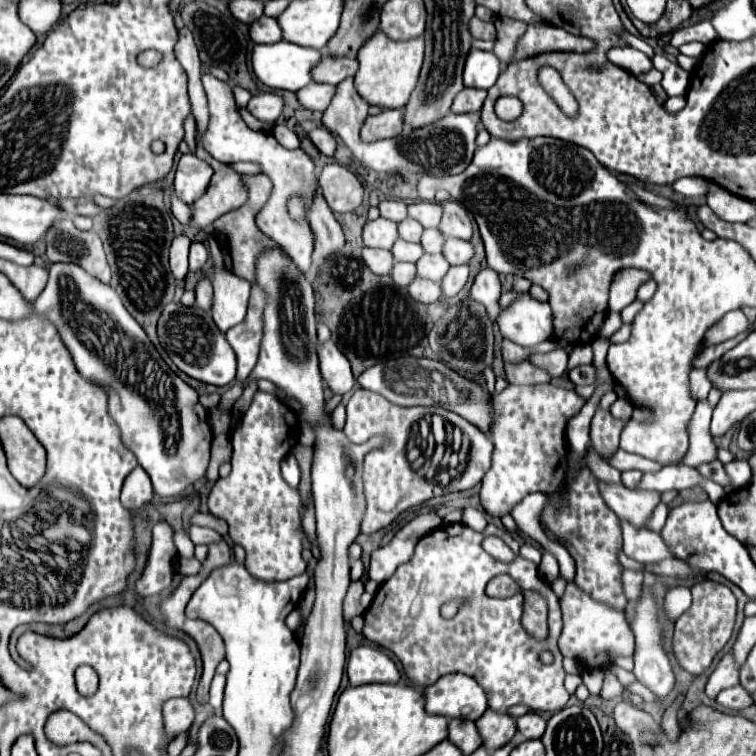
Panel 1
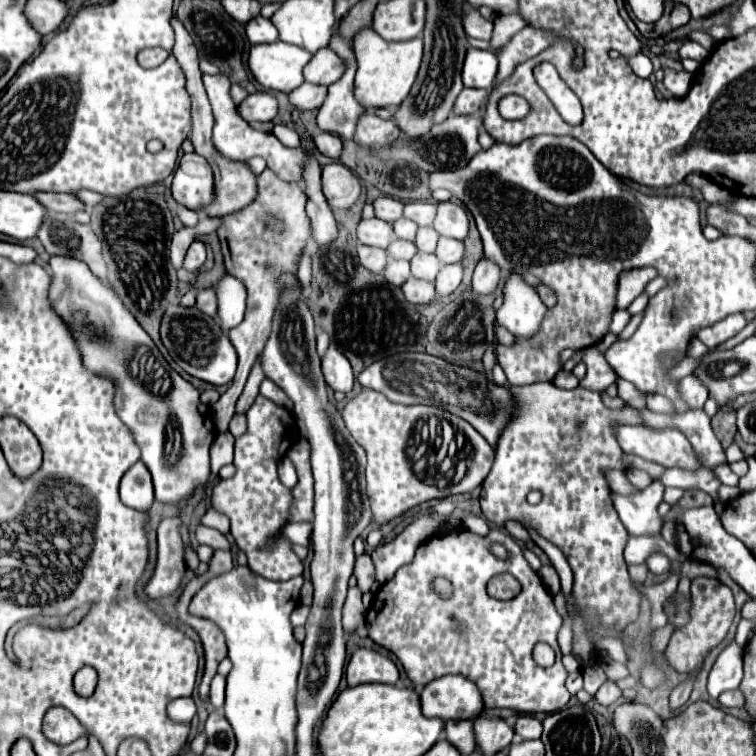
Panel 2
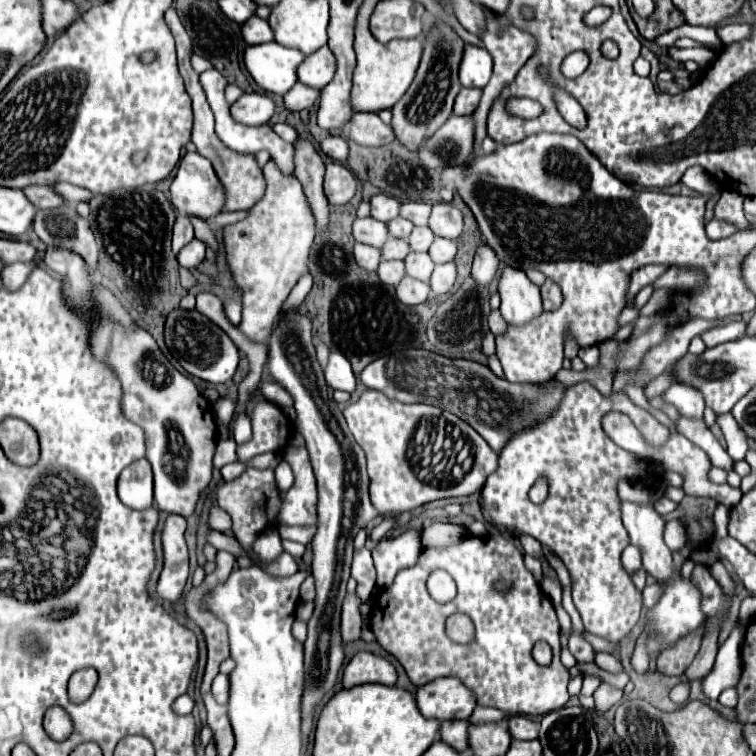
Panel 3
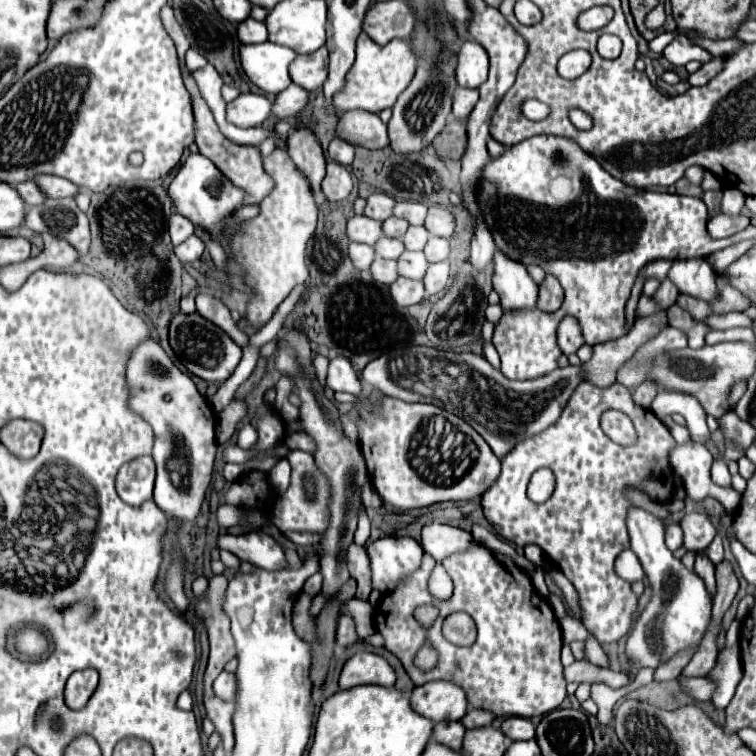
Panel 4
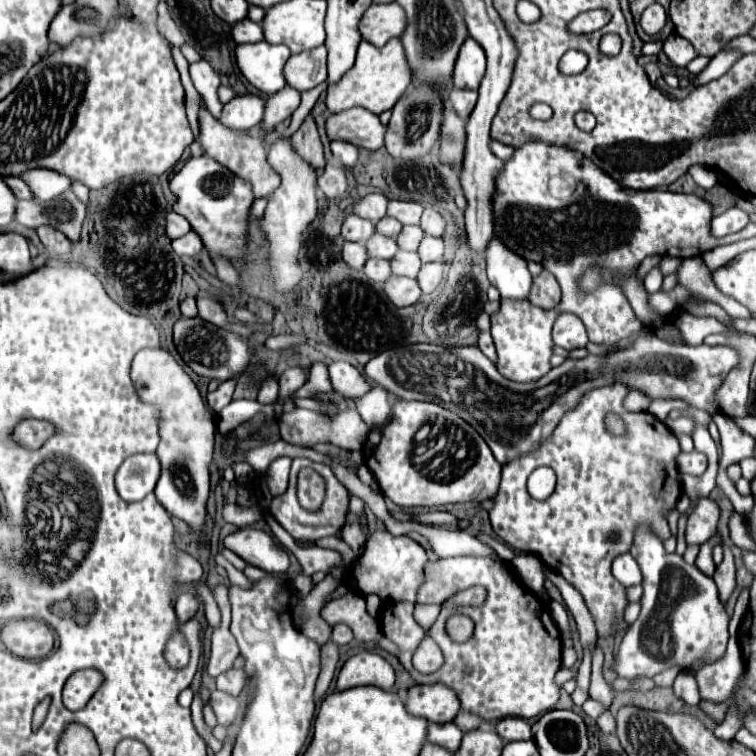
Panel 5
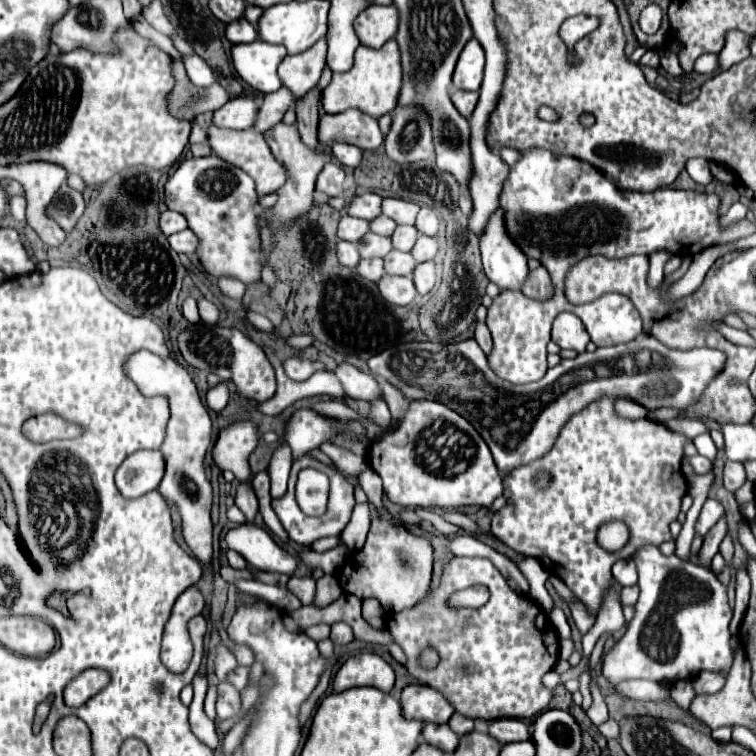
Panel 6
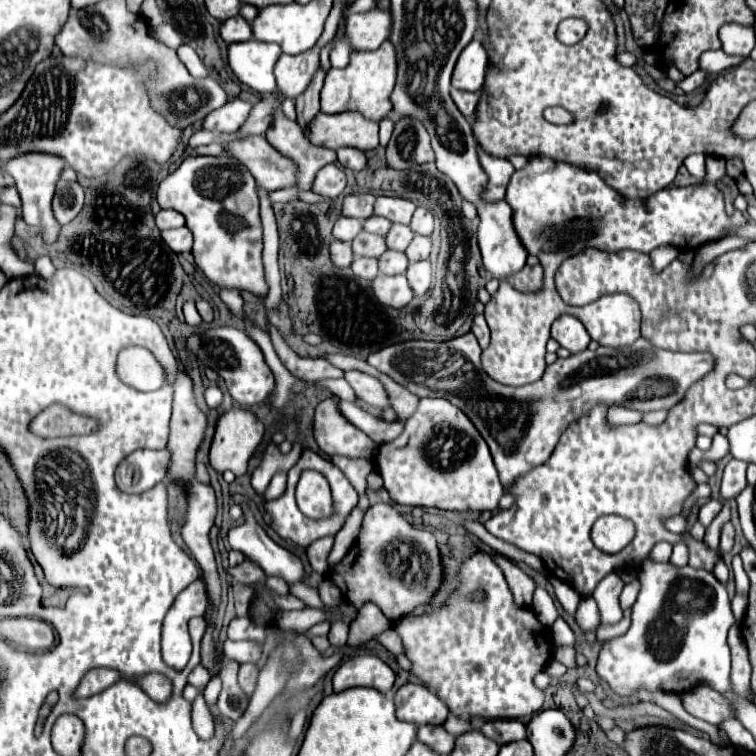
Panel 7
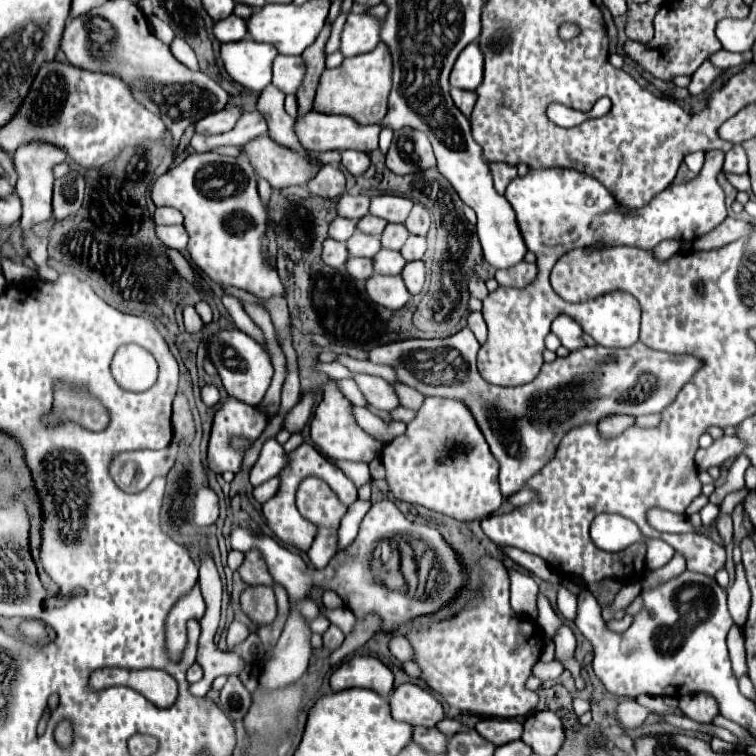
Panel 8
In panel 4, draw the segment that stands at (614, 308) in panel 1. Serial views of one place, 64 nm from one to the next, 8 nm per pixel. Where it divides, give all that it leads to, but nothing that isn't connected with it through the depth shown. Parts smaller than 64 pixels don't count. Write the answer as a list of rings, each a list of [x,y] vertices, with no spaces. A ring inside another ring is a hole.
[[[657,260],[640,270],[639,276],[647,278],[658,278],[660,281],[666,278],[668,271],[670,270],[673,261],[671,260]]]

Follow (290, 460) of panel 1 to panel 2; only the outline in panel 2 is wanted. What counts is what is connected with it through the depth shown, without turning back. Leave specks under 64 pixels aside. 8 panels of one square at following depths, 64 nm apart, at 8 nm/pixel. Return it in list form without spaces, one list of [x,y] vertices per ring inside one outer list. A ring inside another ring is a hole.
[[[286,456],[278,462],[278,478],[286,488],[294,488],[296,486],[298,476],[296,476],[296,470],[292,468],[292,462]]]

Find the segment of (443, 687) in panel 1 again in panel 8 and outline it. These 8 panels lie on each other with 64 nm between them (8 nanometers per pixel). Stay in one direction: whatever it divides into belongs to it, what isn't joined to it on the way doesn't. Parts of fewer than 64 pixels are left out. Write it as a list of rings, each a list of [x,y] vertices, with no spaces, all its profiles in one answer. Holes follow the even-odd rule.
[[[402,684],[392,692],[390,714],[410,726],[430,728],[444,718],[444,708],[428,690],[416,684]]]

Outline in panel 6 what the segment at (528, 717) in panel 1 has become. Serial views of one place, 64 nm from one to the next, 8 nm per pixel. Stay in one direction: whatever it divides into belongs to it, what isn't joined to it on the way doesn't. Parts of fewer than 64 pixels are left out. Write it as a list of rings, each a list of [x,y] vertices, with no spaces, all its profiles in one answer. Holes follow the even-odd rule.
[[[492,720],[488,726],[488,734],[500,744],[530,740],[528,726],[522,720]]]

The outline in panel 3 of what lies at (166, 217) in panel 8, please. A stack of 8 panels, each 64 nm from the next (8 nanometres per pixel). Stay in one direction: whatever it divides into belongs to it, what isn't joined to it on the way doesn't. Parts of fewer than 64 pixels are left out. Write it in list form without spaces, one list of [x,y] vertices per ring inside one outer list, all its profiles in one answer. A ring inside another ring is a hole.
[[[176,216],[176,222],[174,222],[174,232],[172,232],[172,250],[174,254],[178,254],[178,250],[188,244],[190,240],[194,238],[194,230],[190,220],[186,216]]]

